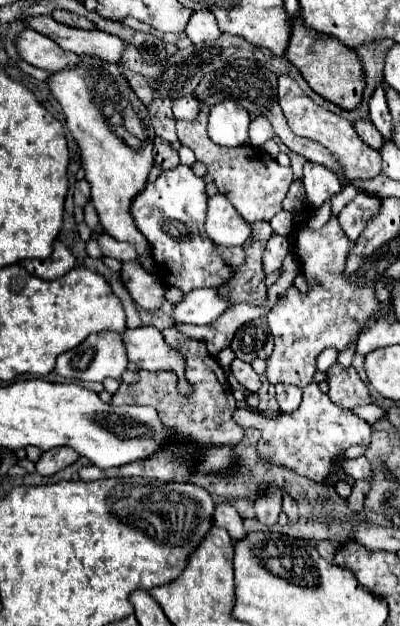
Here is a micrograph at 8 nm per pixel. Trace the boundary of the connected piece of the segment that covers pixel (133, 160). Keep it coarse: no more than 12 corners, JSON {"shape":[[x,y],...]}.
{"shape":[[81,57],[49,89],[81,149],[103,233],[149,241],[133,197],[155,131],[119,65]]}

